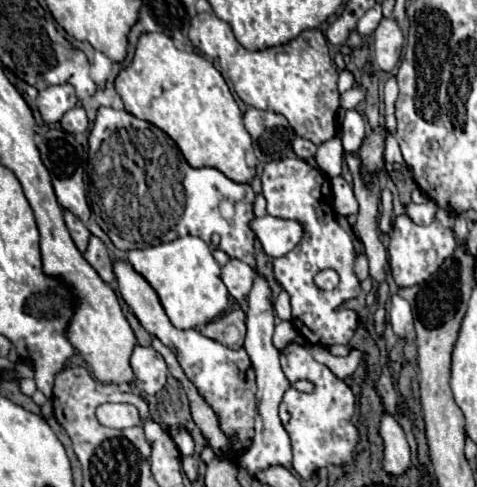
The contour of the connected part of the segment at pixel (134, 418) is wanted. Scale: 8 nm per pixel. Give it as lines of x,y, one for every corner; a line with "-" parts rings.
102,404
96,410
96,418
102,426
108,428
128,428
140,424
138,410
132,404

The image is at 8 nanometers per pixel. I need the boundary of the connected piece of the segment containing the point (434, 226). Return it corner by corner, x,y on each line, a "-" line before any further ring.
406,214
398,216
394,220
394,232
388,246
388,260
390,260
390,268
396,284
400,288
406,288
406,286
424,282
442,266
442,262
446,260
446,256
454,252
454,248
456,248
456,242
452,232
444,228
438,220
434,220
430,226
418,226

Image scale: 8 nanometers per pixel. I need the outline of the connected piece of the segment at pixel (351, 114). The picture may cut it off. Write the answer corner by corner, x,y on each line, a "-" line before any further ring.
348,110
344,116
344,122
342,122
342,146
344,146
344,150
350,154
356,152
362,146
364,136
366,136
364,118
358,112

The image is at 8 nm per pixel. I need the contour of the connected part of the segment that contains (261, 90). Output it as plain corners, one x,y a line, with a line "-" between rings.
196,14
188,38
202,54
220,66
220,72
232,82
244,104
282,114
298,136
312,140
316,146
336,134
336,110
340,108
336,90
338,70
332,66
326,38
320,30
304,30
284,46
250,52
238,44
230,24
216,14

